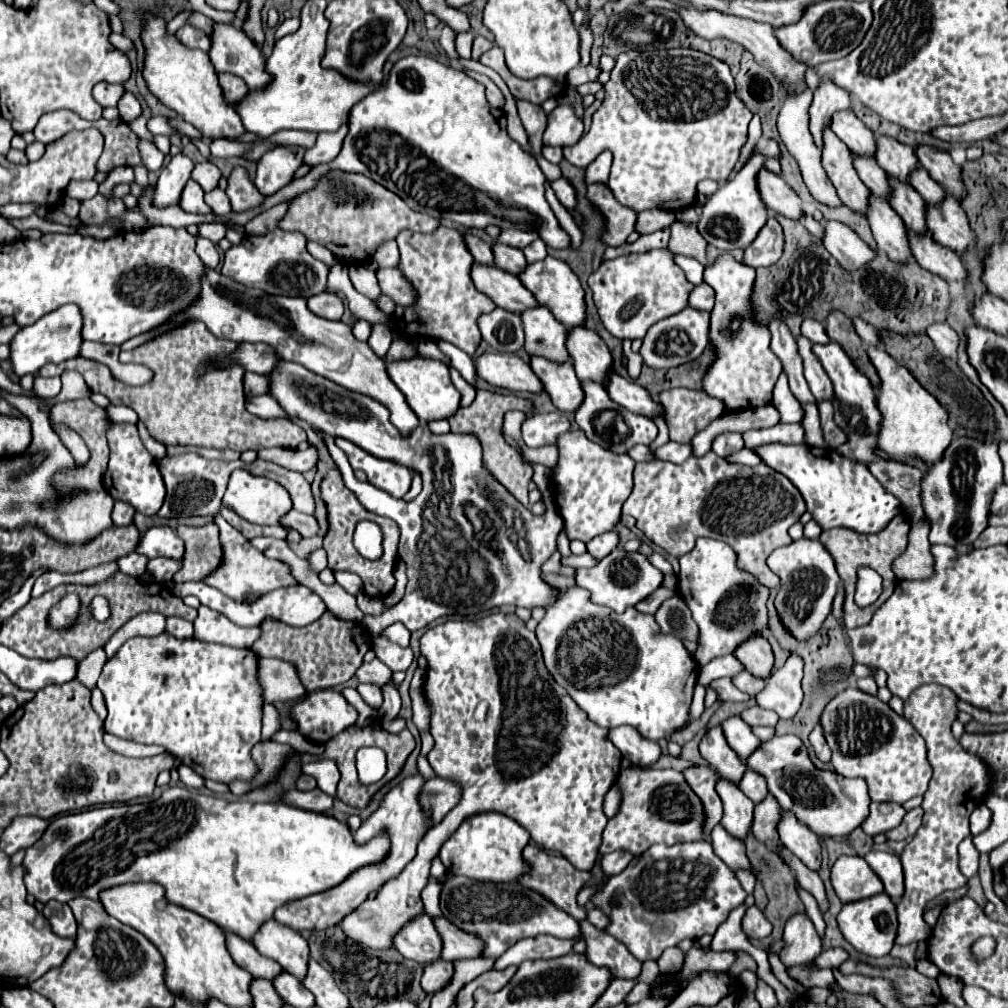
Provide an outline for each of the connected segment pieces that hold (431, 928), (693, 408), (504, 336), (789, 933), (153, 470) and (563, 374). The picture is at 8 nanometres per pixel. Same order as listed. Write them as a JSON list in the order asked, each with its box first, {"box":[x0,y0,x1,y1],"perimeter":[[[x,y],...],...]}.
[{"box":[393,915,441,965],"perimeter":[[[419,915],[409,921],[395,937],[393,947],[407,959],[417,961],[419,965],[433,963],[441,959],[441,935],[429,915]]]},{"box":[659,387,725,443],"perimeter":[[[675,387],[663,391],[659,401],[665,409],[669,437],[677,443],[691,443],[697,431],[703,431],[713,419],[725,413],[725,403],[705,395],[701,389]]]},{"box":[479,309,523,353],"perimeter":[[[495,309],[479,317],[483,339],[501,353],[517,353],[523,347],[523,327],[517,313]]]},{"box":[779,915,821,969],"perimeter":[[[793,915],[783,933],[783,949],[779,951],[781,963],[789,969],[795,965],[805,965],[821,953],[821,937],[817,935],[813,923],[807,915]]]},{"box":[103,423,165,515],"perimeter":[[[113,423],[107,439],[109,439],[109,449],[111,449],[109,469],[103,479],[107,493],[115,501],[133,505],[135,511],[139,511],[143,515],[155,515],[165,499],[165,483],[161,479],[161,471],[159,471],[155,459],[149,455],[149,451],[145,451],[145,447],[139,439],[137,427],[127,425],[127,423]]]},{"box":[531,357,585,413],"perimeter":[[[531,357],[533,373],[539,375],[543,389],[549,393],[553,405],[559,411],[575,413],[581,407],[581,399],[585,399],[585,391],[581,391],[581,381],[577,379],[571,363],[551,363],[541,357]]]}]

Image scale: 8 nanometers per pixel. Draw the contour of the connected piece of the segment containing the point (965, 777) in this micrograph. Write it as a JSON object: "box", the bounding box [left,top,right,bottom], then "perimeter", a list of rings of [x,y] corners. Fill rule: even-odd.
{"box":[893,685,989,945],"perimeter":[[[943,685],[917,687],[905,701],[905,719],[911,721],[911,725],[919,731],[919,735],[927,743],[927,759],[933,767],[933,777],[929,781],[929,789],[925,791],[923,803],[921,803],[921,809],[925,811],[923,823],[921,823],[919,831],[915,833],[913,841],[899,855],[901,865],[903,865],[903,875],[905,875],[905,891],[903,891],[901,899],[893,899],[893,903],[897,907],[897,921],[899,921],[897,939],[895,939],[897,945],[909,945],[909,943],[929,939],[929,925],[923,921],[925,903],[931,901],[933,897],[941,895],[943,891],[957,889],[967,883],[959,871],[957,845],[969,835],[969,815],[975,809],[975,799],[981,799],[989,789],[989,773],[985,771],[985,763],[979,757],[963,751],[959,741],[951,735],[951,725],[957,719],[957,701],[959,699],[953,695],[953,691],[949,691],[949,687],[943,687]]]}

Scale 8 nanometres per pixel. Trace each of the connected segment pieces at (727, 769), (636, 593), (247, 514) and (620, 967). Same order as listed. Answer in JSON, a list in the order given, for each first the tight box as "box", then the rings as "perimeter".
[{"box":[699,727,745,785],"perimeter":[[[713,727],[705,733],[705,737],[701,739],[699,751],[703,755],[703,759],[719,773],[719,777],[733,781],[733,785],[739,785],[741,775],[745,773],[745,763],[731,751],[731,747],[725,741],[723,729],[721,727]]]},{"box":[577,547,663,613],"perimeter":[[[617,547],[605,559],[601,559],[591,569],[577,569],[577,585],[591,591],[593,601],[599,605],[611,607],[615,613],[623,613],[627,607],[633,607],[641,599],[649,597],[663,583],[663,573],[655,569],[649,559],[641,553],[625,553],[623,547]]]},{"box":[223,469,293,525],"perimeter":[[[245,469],[233,471],[227,491],[223,495],[223,505],[231,507],[237,515],[241,515],[243,519],[257,523],[257,525],[281,525],[281,517],[285,517],[293,509],[291,495],[283,485],[279,485],[273,479],[253,475]]]},{"box":[581,921,642,980],"perimeter":[[[581,921],[581,931],[587,941],[585,955],[591,959],[593,965],[611,967],[611,973],[621,979],[632,980],[641,972],[642,963],[638,961],[623,943],[619,943],[613,935],[599,933],[597,927],[593,927],[589,921]]]}]

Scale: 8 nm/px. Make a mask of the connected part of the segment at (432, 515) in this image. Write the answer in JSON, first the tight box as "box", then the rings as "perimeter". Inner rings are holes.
{"box":[269,359,563,637],"perimeter":[[[277,359],[275,367],[281,367],[281,371],[277,371],[277,375],[269,377],[269,395],[283,407],[283,411],[289,417],[303,419],[311,427],[323,431],[321,435],[327,443],[329,453],[333,455],[335,463],[339,465],[345,485],[355,491],[357,499],[369,511],[391,517],[393,521],[397,521],[397,525],[401,529],[399,557],[407,563],[407,577],[409,577],[407,591],[395,607],[385,609],[377,617],[371,617],[371,615],[363,617],[361,627],[365,627],[365,631],[369,631],[371,636],[377,637],[381,629],[385,629],[387,625],[395,623],[395,621],[401,621],[409,631],[417,631],[445,615],[477,615],[481,611],[489,611],[489,609],[501,607],[501,605],[515,605],[515,607],[527,607],[527,609],[543,607],[545,609],[545,607],[549,607],[549,603],[553,603],[553,595],[557,595],[559,589],[551,587],[549,583],[545,583],[541,579],[541,565],[557,551],[557,537],[563,529],[563,521],[557,515],[553,499],[547,501],[547,511],[545,511],[545,515],[539,515],[539,517],[533,515],[529,509],[525,509],[521,503],[517,503],[517,499],[501,483],[497,483],[489,475],[489,471],[485,471],[481,467],[481,443],[475,435],[469,435],[469,433],[461,435],[461,433],[453,433],[453,431],[449,431],[445,435],[435,435],[427,429],[427,425],[419,425],[411,435],[401,437],[399,431],[389,423],[389,411],[375,399],[365,397],[361,393],[347,391],[345,387],[341,387],[329,379],[321,379],[321,375],[313,375],[309,369],[301,367],[299,363],[289,363],[285,359]],[[333,437],[349,439],[375,457],[391,459],[409,469],[419,471],[423,477],[423,491],[419,493],[417,499],[403,501],[403,507],[401,507],[401,501],[393,499],[391,495],[385,495],[385,491],[375,489],[369,483],[359,483],[353,477],[353,471],[351,471],[351,465],[349,465],[345,453],[335,445]],[[505,513],[511,513],[511,523],[513,523],[511,535],[507,531],[509,525],[507,525]]]}

